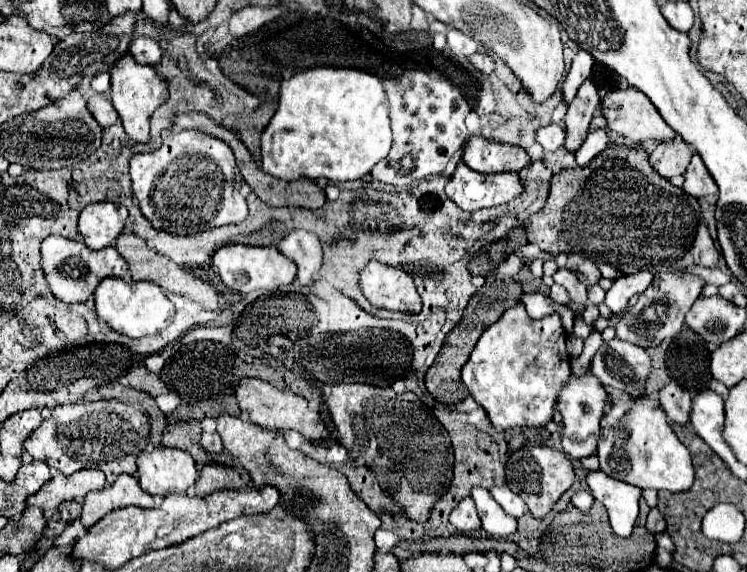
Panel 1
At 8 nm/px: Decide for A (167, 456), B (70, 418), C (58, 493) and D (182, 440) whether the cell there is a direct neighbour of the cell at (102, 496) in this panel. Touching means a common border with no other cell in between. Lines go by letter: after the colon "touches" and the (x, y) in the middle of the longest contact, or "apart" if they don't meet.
A: touches (142, 489)
B: touches (119, 475)
C: touches (94, 490)
D: apart

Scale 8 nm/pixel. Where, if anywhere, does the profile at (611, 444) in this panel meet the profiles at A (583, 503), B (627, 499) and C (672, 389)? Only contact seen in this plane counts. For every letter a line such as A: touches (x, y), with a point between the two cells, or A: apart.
A: apart
B: touches (619, 479)
C: touches (664, 411)

